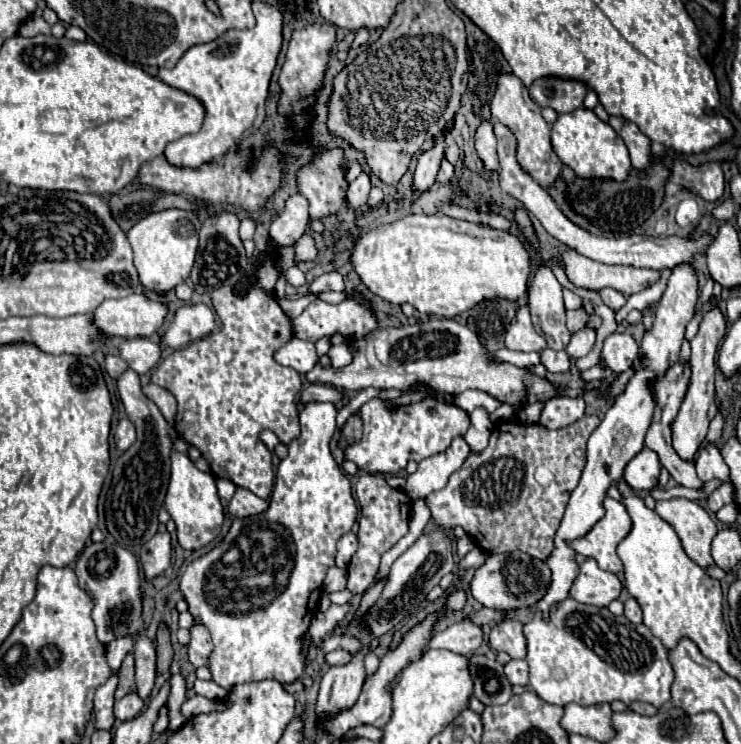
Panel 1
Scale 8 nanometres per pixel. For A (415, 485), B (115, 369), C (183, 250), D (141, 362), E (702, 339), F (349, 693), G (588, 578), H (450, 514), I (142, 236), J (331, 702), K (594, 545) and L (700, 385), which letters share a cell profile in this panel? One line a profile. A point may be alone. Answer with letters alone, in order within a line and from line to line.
A
B
C I
D
E L
F J
G
H
K

